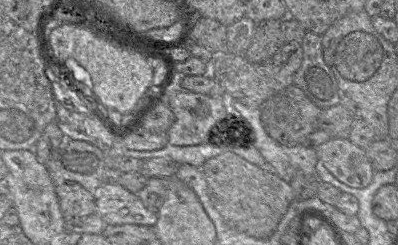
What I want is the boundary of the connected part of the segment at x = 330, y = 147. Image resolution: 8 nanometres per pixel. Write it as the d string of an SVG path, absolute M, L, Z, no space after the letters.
M331 138L315 148L325 168L341 183L356 189L370 185L375 174L365 149L348 139Z

